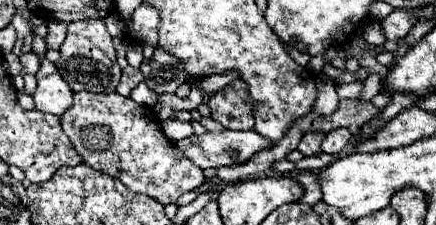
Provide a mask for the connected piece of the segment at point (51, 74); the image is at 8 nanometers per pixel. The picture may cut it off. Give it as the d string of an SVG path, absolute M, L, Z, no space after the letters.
M34 37L32 51L40 59L40 69L36 73L38 87L36 87L36 93L34 93L36 109L60 117L66 109L70 109L72 91L70 91L70 87L66 87L66 83L60 77L56 65L46 59L48 47L46 47L46 43L44 43L42 37Z

